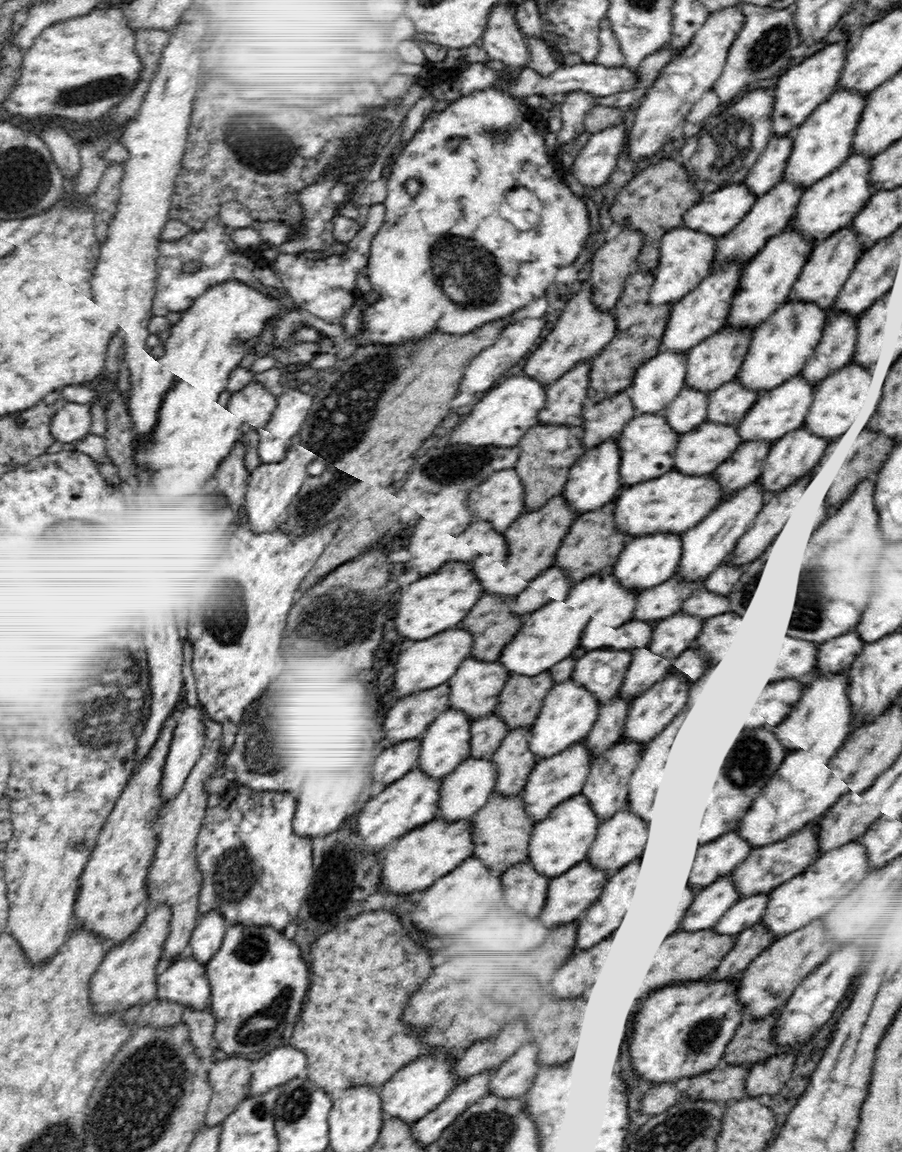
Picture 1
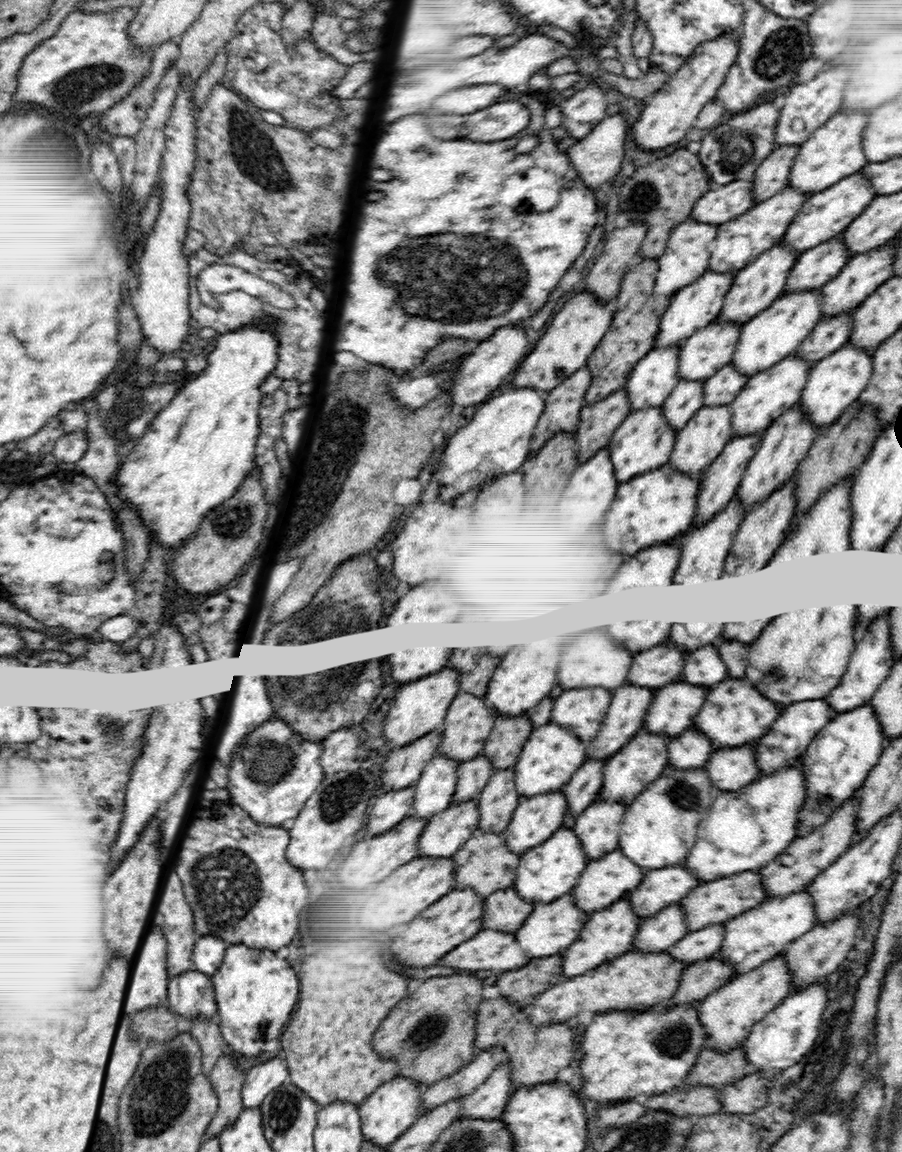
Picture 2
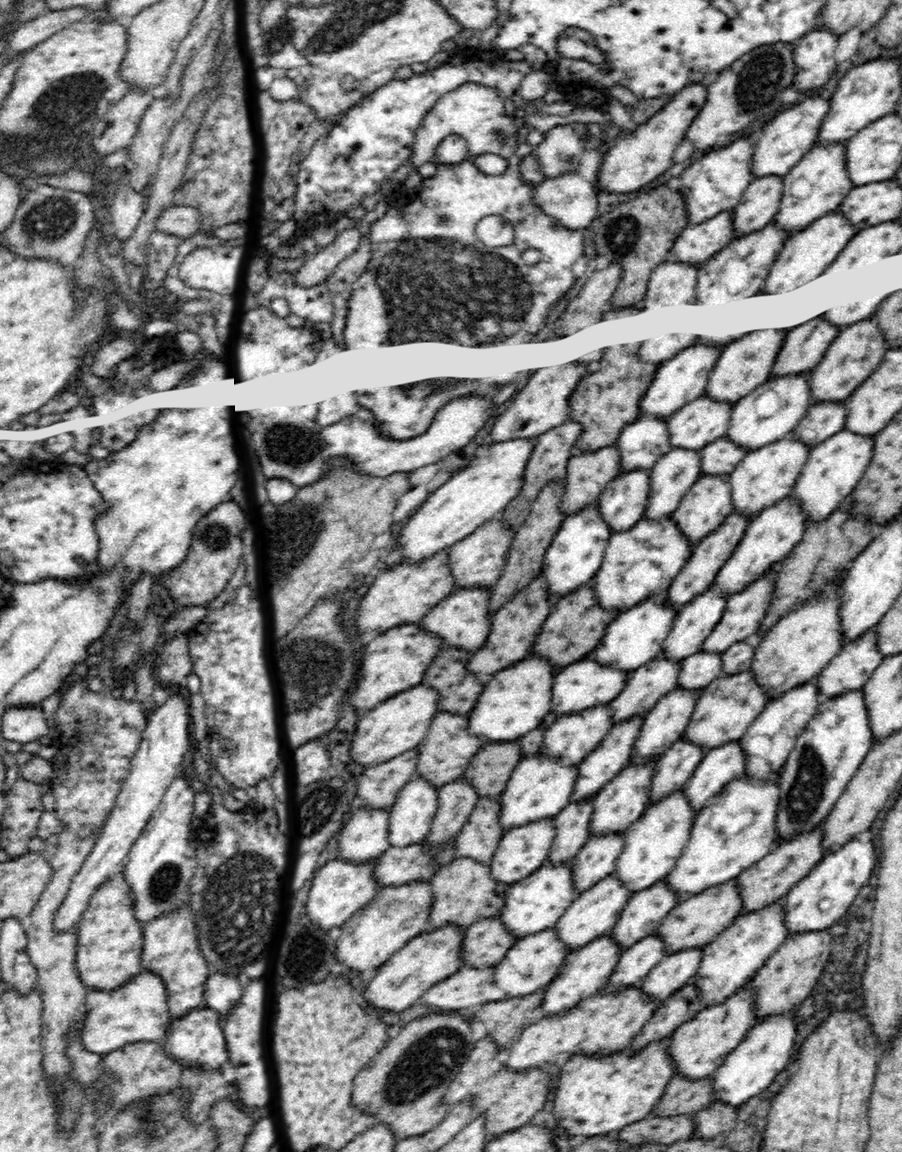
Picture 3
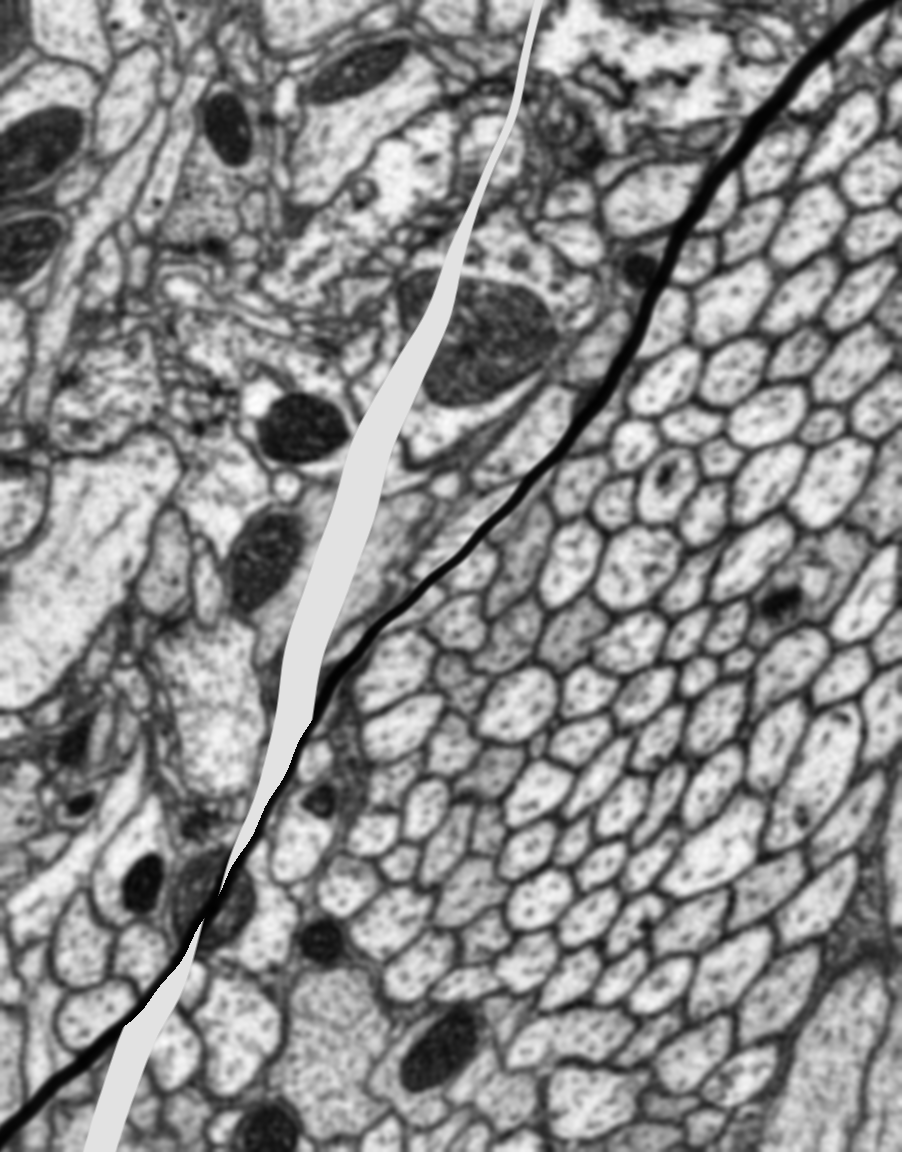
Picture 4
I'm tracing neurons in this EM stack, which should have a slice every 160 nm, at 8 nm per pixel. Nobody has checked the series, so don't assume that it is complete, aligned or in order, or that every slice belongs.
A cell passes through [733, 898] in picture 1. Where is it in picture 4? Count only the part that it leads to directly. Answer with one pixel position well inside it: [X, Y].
[620, 977]

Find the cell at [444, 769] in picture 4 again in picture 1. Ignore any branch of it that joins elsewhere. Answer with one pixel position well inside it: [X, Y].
[476, 686]

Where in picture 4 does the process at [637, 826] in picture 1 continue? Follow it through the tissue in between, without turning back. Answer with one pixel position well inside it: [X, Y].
[586, 922]

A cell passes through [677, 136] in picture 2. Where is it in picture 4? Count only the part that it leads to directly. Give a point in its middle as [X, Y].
[653, 196]

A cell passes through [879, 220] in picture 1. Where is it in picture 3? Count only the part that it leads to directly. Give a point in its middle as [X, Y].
[874, 246]

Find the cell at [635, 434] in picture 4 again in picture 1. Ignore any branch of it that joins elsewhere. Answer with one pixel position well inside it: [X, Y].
[655, 385]

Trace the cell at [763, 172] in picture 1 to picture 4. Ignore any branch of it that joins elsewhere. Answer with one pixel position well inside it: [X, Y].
[747, 236]

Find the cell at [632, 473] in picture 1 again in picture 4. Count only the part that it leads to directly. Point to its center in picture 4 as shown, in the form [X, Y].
[613, 507]

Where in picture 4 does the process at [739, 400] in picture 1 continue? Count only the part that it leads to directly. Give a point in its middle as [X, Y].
[720, 459]

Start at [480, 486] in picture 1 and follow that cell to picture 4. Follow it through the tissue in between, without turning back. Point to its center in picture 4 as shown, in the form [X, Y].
[473, 563]

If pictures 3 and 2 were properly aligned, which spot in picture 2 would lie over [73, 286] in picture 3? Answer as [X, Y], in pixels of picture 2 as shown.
[71, 302]

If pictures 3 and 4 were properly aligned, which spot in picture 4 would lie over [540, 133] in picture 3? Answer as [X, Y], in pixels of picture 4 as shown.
[563, 160]

